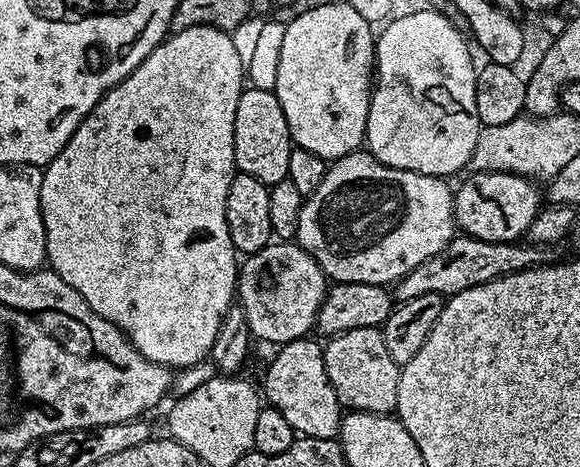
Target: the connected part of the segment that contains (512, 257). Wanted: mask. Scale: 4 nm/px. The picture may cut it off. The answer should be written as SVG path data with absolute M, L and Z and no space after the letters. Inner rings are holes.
M459 234L436 257L428 257L412 273L393 284L392 294L398 303L412 301L412 297L424 297L428 293L436 293L449 297L456 293L464 293L464 289L472 289L476 285L484 285L501 275L511 275L529 267L537 267L543 262L543 248L533 246L525 241L513 243L497 243L496 241L480 241L471 235Z

